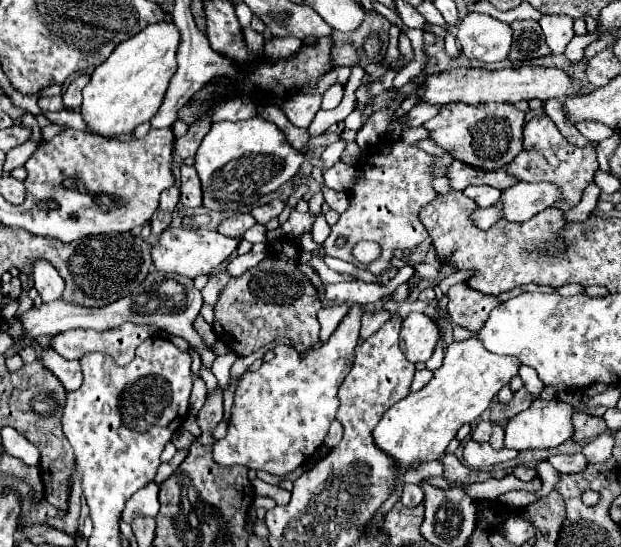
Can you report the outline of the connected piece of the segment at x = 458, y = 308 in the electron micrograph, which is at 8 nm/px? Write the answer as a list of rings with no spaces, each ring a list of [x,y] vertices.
[[[459,283],[447,291],[447,297],[449,297],[447,311],[453,323],[475,333],[483,327],[483,321],[487,321],[491,309],[503,301],[505,293],[485,295],[485,293],[477,293],[467,283]]]

